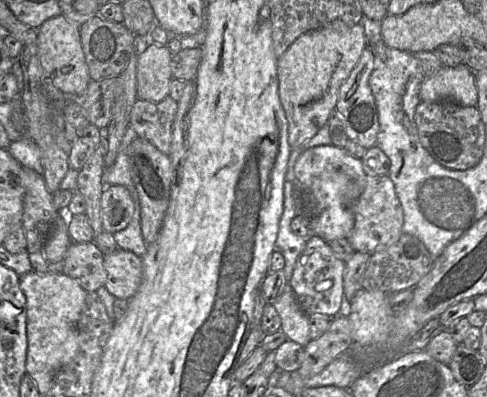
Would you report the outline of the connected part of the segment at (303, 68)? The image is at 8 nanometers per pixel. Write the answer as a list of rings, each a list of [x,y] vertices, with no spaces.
[[[334,20],[299,36],[277,60],[279,98],[288,122],[288,143],[291,149],[301,146],[325,126],[338,100],[342,83],[357,64],[366,37],[363,26],[349,26]]]

